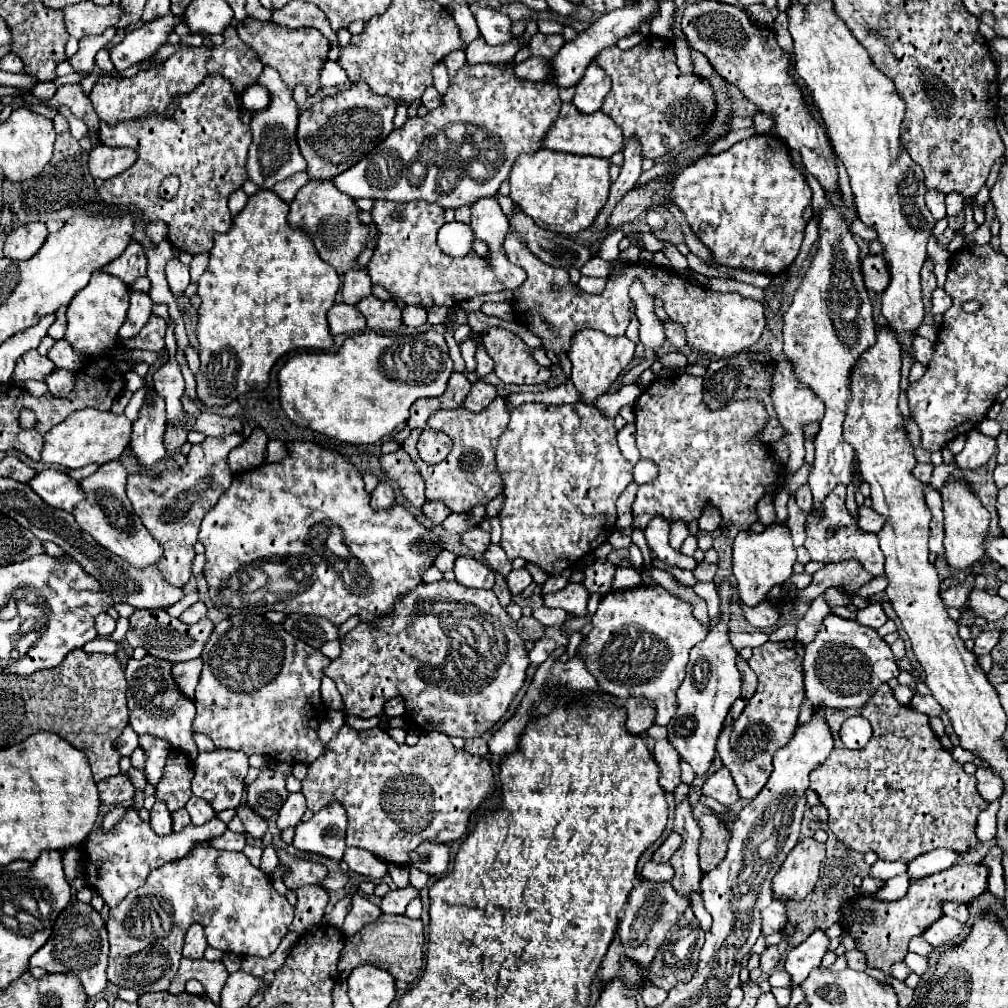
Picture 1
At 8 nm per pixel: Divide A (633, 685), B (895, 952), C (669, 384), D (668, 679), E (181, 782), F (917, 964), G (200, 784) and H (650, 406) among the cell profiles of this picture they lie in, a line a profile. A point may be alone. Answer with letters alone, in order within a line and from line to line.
A D
B
C H
E
F
G

